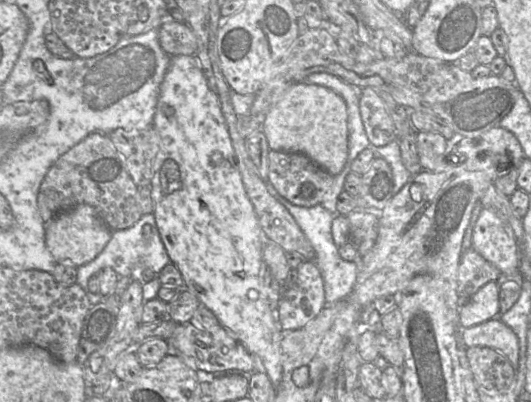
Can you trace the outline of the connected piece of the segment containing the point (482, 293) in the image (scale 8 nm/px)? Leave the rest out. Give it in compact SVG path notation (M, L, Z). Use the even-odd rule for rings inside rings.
M490 281L482 286L459 309L459 322L468 328L486 322L499 315L499 293L496 281Z

